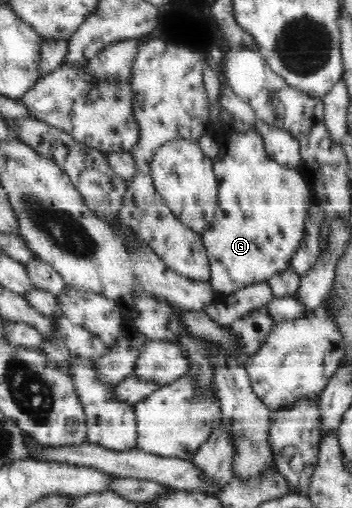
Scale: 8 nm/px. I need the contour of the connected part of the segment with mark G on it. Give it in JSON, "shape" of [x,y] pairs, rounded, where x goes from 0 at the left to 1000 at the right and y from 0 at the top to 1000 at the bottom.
{"shape":[[[719,260],[707,266],[656,268],[642,289],[645,299],[639,299],[634,311],[619,311],[619,307],[605,309],[605,333],[616,354],[619,419],[611,429],[605,429],[597,453],[571,463],[597,516],[594,553],[608,571],[622,579],[651,579],[668,573],[685,573],[685,567],[707,565],[713,559],[761,555],[764,549],[776,549],[776,543],[798,541],[798,535],[810,535],[824,528],[824,514],[832,510],[832,504],[841,502],[849,488],[855,488],[855,476],[872,465],[866,459],[866,429],[875,425],[878,402],[886,392],[881,370],[866,360],[852,335],[804,329],[798,323],[767,313],[753,297],[744,270],[730,260]]]}

